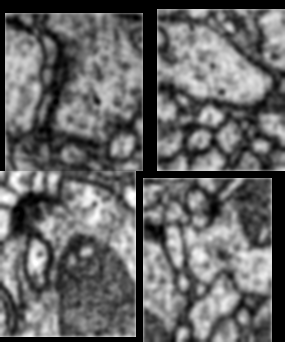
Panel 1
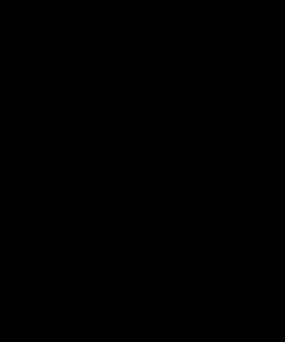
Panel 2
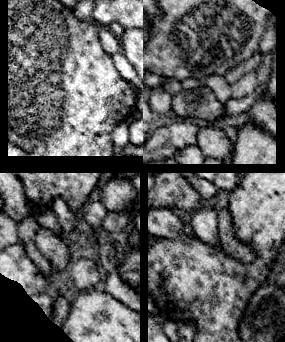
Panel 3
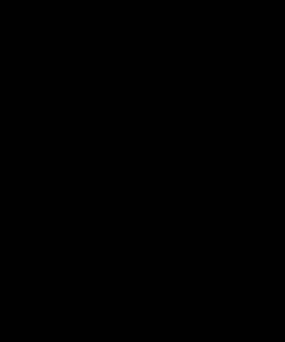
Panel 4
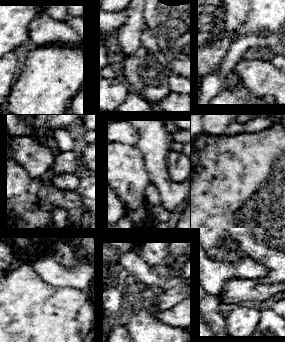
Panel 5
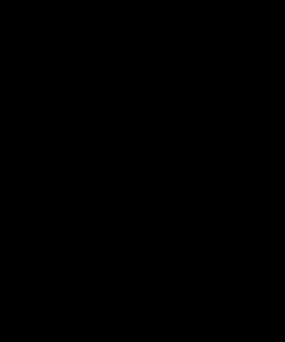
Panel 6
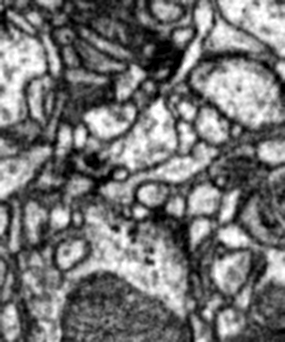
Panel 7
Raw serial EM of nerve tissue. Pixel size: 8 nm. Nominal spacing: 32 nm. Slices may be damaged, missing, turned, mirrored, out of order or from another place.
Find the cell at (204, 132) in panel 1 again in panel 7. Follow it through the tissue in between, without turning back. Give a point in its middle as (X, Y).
(187, 135)

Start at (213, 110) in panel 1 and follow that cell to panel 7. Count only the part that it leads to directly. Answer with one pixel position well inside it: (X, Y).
(188, 111)

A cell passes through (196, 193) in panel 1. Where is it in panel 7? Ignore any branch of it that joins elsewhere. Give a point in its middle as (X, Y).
(204, 200)

